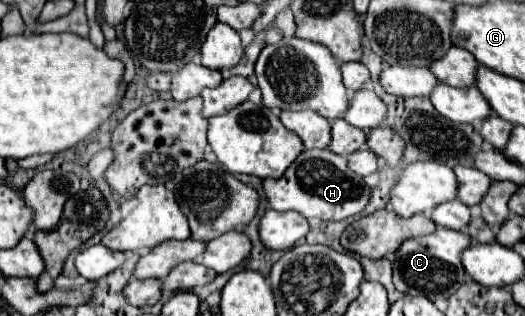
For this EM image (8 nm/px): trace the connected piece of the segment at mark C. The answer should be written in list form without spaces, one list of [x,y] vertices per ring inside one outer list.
[[[437,226],[433,234],[405,240],[399,246],[399,250],[395,254],[391,254],[395,288],[403,294],[409,294],[409,296],[423,294],[429,300],[437,300],[441,294],[443,296],[455,294],[465,280],[465,270],[461,266],[459,254],[469,244],[471,244],[469,234],[465,234],[463,230],[449,230],[443,226]]]

